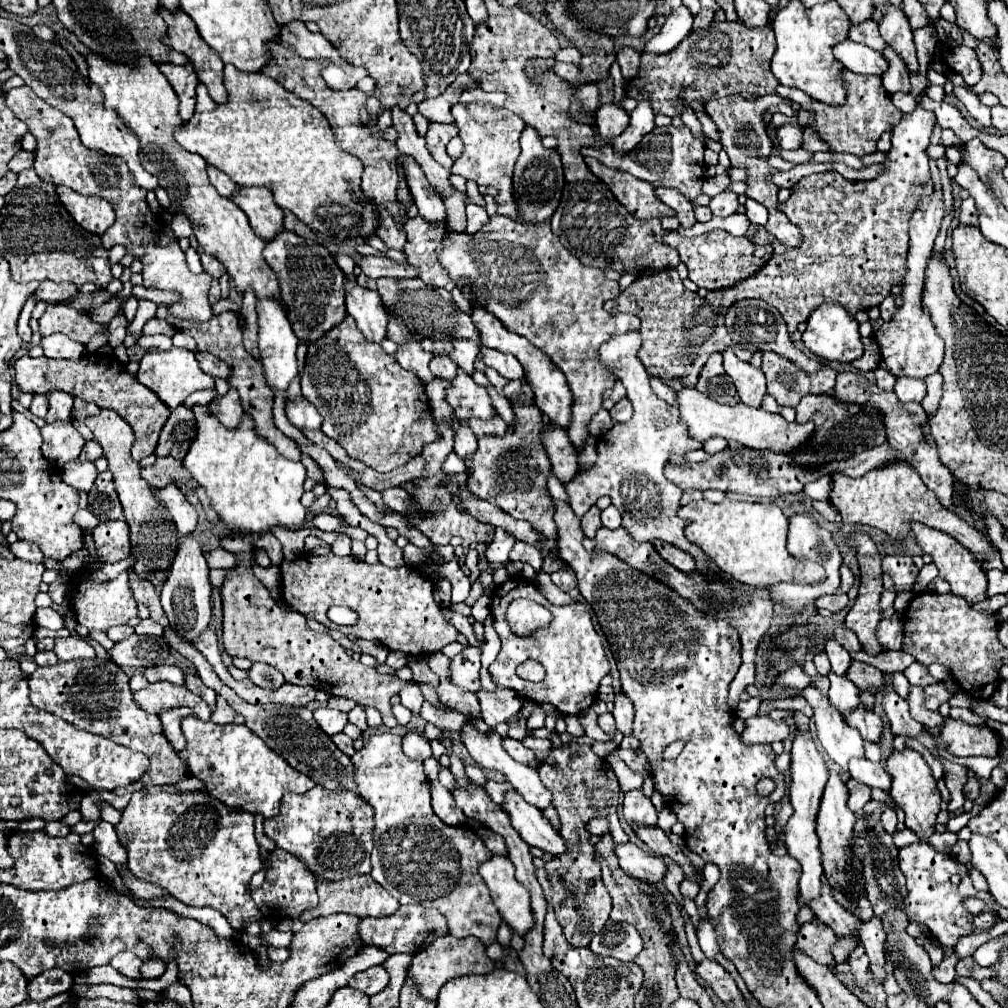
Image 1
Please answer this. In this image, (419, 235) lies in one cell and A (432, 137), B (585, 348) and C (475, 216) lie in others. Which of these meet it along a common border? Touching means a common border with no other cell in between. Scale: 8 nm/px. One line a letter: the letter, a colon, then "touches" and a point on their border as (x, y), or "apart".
A: apart
B: touches (443, 266)
C: apart

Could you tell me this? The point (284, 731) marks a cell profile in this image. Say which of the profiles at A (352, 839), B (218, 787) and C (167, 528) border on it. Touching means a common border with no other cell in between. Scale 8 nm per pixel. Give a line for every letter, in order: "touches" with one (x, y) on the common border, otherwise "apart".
A: touches (336, 789)
B: touches (278, 753)
C: touches (138, 574)

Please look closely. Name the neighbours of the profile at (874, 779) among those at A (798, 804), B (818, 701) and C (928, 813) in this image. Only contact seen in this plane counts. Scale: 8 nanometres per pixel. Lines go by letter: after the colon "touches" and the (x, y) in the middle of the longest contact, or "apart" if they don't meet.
A: apart
B: touches (853, 758)
C: touches (890, 777)

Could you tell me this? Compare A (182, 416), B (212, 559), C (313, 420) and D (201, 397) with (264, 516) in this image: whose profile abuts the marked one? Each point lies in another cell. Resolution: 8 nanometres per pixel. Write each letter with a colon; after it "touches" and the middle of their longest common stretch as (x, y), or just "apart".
A: touches (194, 435)
B: apart
C: apart
D: touches (198, 404)

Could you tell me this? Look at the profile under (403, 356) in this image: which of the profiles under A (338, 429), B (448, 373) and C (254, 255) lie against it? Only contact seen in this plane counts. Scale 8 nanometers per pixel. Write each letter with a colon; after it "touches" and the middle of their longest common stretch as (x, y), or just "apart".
A: touches (408, 370)
B: touches (429, 367)
C: apart

